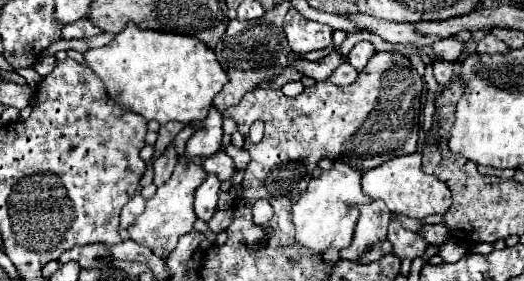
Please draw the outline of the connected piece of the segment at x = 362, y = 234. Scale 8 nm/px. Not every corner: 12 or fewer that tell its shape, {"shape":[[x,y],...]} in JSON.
{"shape":[[381,199],[357,205],[361,217],[351,247],[339,257],[357,261],[383,241],[391,213]]}

